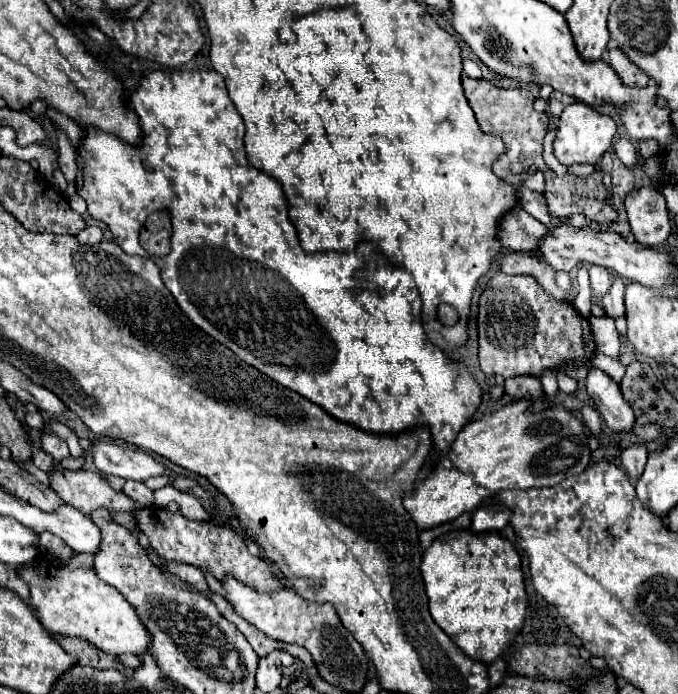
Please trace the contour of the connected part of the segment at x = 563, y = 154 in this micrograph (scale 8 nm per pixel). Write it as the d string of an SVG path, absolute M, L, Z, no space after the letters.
M576 102L576 104L568 106L560 116L558 134L556 134L556 140L554 140L554 156L564 166L572 166L572 164L592 164L592 166L596 166L598 160L604 156L604 152L612 146L614 134L616 134L616 122L610 116L596 112L588 104Z

